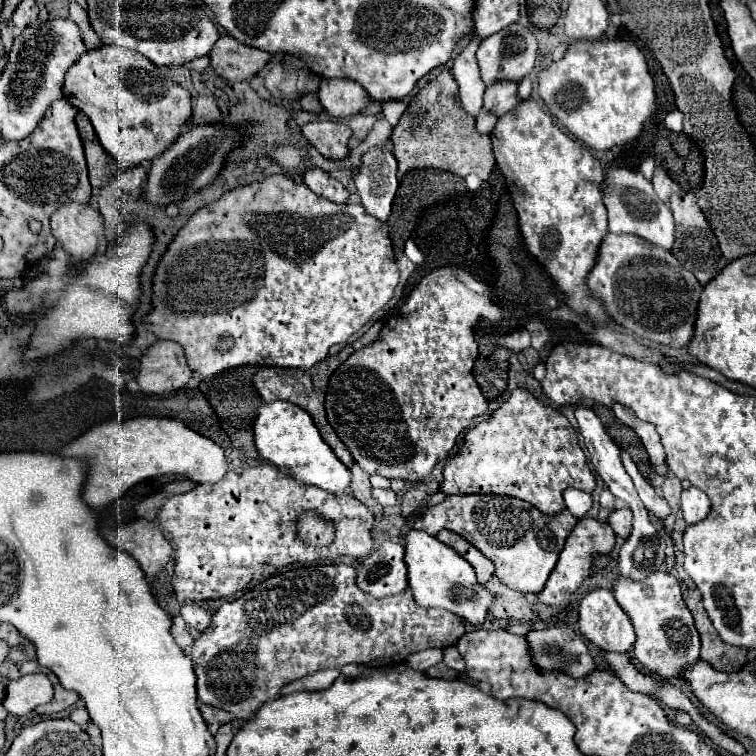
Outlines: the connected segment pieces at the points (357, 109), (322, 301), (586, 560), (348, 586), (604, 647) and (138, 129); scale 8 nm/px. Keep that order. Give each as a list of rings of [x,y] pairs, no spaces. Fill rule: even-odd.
[[[321,79],[319,101],[333,117],[351,117],[361,113],[373,99],[355,81],[349,79]]]
[[[271,175],[265,181],[255,181],[245,187],[237,187],[225,193],[215,203],[199,209],[189,223],[177,233],[173,243],[169,245],[167,253],[163,255],[155,277],[153,277],[153,305],[155,309],[145,317],[145,325],[153,331],[159,339],[171,339],[185,347],[185,355],[189,359],[189,367],[203,377],[217,375],[231,367],[241,365],[261,365],[261,367],[297,367],[297,369],[311,369],[315,363],[327,357],[327,351],[335,343],[345,343],[353,333],[357,333],[373,313],[383,309],[399,281],[399,269],[393,255],[393,245],[389,239],[387,223],[379,221],[377,217],[369,215],[365,207],[349,205],[349,203],[333,203],[325,197],[315,195],[307,185],[299,185],[285,175]]]
[[[593,517],[579,519],[577,525],[575,525],[575,529],[571,531],[567,543],[565,543],[565,549],[559,555],[559,561],[557,561],[553,573],[549,575],[549,581],[545,583],[545,589],[539,593],[539,599],[545,605],[563,605],[563,603],[567,603],[569,597],[589,577],[595,555],[607,555],[607,553],[611,553],[613,547],[615,547],[615,541],[617,541],[617,537],[615,537],[615,533],[613,533],[613,529],[611,529],[609,523],[603,523],[599,519],[593,519]]]
[[[317,565],[279,573],[249,589],[243,597],[223,603],[213,615],[209,629],[195,641],[189,657],[197,673],[199,701],[249,721],[263,703],[277,699],[281,687],[295,679],[321,669],[341,669],[347,663],[391,667],[405,661],[411,653],[431,647],[451,647],[463,633],[465,623],[461,617],[445,609],[419,607],[409,589],[399,595],[375,599],[357,587],[351,565]]]
[[[607,589],[589,591],[583,597],[579,605],[579,631],[585,639],[589,639],[591,645],[607,653],[627,653],[635,643],[635,631],[633,631],[631,619],[625,615],[625,611],[615,601],[613,593]]]
[[[101,45],[97,49],[91,49],[81,55],[77,63],[73,63],[65,75],[63,95],[69,103],[73,103],[89,117],[101,145],[121,163],[121,167],[133,167],[145,159],[161,155],[161,151],[175,143],[175,137],[183,131],[183,125],[191,115],[191,95],[187,89],[171,81],[167,67],[157,67],[137,51],[113,45]]]

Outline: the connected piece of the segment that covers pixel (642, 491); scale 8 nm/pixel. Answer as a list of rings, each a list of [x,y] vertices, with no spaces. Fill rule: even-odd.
[[[621,449],[621,461],[623,461],[623,467],[625,467],[625,471],[629,473],[629,477],[633,479],[633,483],[635,483],[635,489],[637,489],[637,493],[639,493],[639,497],[641,497],[641,501],[645,503],[645,507],[651,511],[651,513],[655,513],[657,517],[667,517],[669,513],[671,513],[671,507],[667,505],[667,501],[649,485],[649,481],[639,473],[639,469],[637,469],[637,465],[633,463],[633,459],[629,457],[629,453],[627,451],[623,451]]]

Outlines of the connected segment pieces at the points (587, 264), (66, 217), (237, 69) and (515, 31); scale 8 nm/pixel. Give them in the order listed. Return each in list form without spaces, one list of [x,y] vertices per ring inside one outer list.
[[[533,99],[509,115],[503,115],[493,133],[493,153],[505,183],[513,195],[519,225],[527,249],[567,293],[567,305],[583,315],[607,321],[599,299],[589,297],[585,285],[595,265],[597,249],[607,233],[607,209],[603,205],[603,165],[579,141],[559,129],[557,123]]]
[[[65,203],[51,215],[51,229],[75,261],[91,259],[103,235],[103,217],[83,203]]]
[[[221,35],[213,45],[209,59],[219,77],[227,81],[249,81],[265,67],[269,53],[243,45],[231,35]]]
[[[513,23],[505,29],[501,29],[499,33],[489,35],[477,49],[477,61],[479,61],[479,69],[481,69],[481,79],[485,83],[485,87],[497,83],[497,81],[515,81],[519,83],[523,77],[527,77],[535,65],[535,57],[537,57],[537,39],[535,35],[519,25]]]

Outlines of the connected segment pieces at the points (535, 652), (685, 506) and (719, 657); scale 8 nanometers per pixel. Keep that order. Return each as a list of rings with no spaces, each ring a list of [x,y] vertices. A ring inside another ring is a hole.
[[[569,625],[531,629],[525,635],[525,639],[527,639],[527,649],[529,649],[529,655],[531,655],[531,661],[533,661],[535,667],[539,667],[541,673],[559,671],[559,673],[565,673],[569,677],[581,679],[581,677],[587,677],[589,673],[593,673],[595,667],[597,667],[593,657],[589,655],[587,643],[581,637],[577,637],[575,629],[569,627]],[[571,635],[575,635],[575,637],[571,637]]]
[[[691,487],[691,489],[681,493],[681,511],[683,511],[685,521],[689,525],[695,525],[695,523],[703,521],[709,515],[711,501],[709,501],[709,497],[701,489]]]
[[[685,589],[683,599],[695,617],[695,627],[701,635],[701,659],[707,661],[717,671],[725,671],[725,673],[739,671],[745,665],[747,649],[729,647],[723,643],[723,639],[717,635],[715,627],[707,617],[701,593],[697,589]]]

